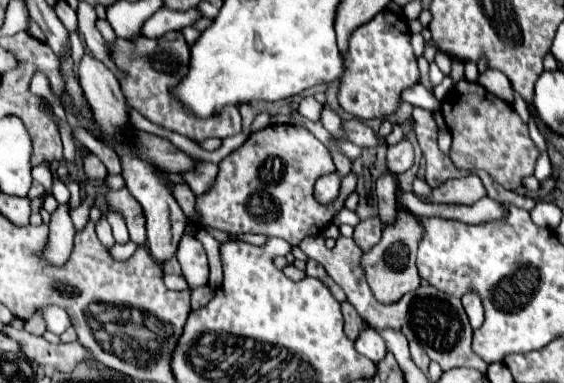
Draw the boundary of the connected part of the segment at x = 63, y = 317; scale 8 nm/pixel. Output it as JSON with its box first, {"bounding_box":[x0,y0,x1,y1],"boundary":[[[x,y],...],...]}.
{"bounding_box":[35,305,71,335],"boundary":[[[51,305],[37,308],[35,316],[41,316],[46,323],[47,330],[57,335],[61,335],[71,325],[66,311],[58,306]]]}

